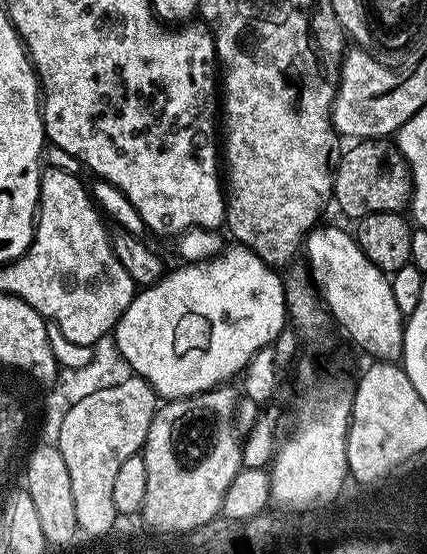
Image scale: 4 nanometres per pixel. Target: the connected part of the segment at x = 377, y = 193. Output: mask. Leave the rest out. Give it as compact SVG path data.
M372 138L352 143L352 148L338 157L333 168L333 204L336 204L351 222L363 216L382 212L402 213L411 197L411 175L396 145L383 138Z

